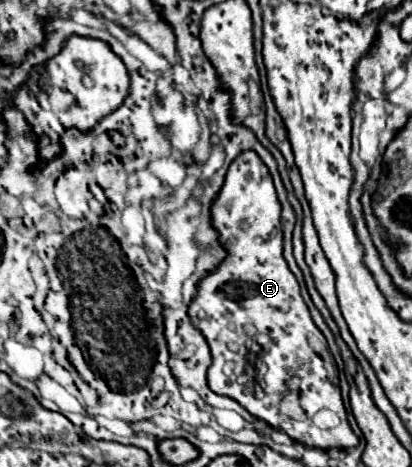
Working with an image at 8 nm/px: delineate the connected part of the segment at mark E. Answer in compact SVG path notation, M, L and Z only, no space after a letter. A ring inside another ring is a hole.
M253 150L241 152L229 164L229 170L225 174L225 182L211 204L211 226L217 230L219 242L225 248L227 256L213 272L209 272L199 282L197 294L191 300L189 310L187 310L189 318L193 318L193 326L197 326L197 330L201 330L201 334L205 334L205 340L209 342L209 348L211 348L213 362L209 366L207 384L215 394L233 398L249 414L253 414L259 420L265 420L275 430L285 432L295 442L301 442L305 446L313 446L313 448L321 448L321 450L355 448L359 444L359 438L353 434L353 430L347 422L347 412L343 408L339 386L335 384L335 380L329 378L323 358L309 344L309 338L319 338L323 342L323 334L313 324L307 304L303 302L303 298L299 294L299 284L283 258L283 234L281 234L281 220L279 218L281 218L281 206L279 206L267 166L261 162L261 158ZM245 324L253 324L257 328L257 334L269 336L269 342L271 342L271 350L265 356L265 360L267 360L269 368L273 368L273 370L267 376L263 376L263 380L255 378L257 386L253 380L249 386L243 386L237 382L239 374L245 374L245 366L247 366L247 356L245 356L247 352L239 344L241 328ZM291 376L299 376L299 380L301 380L299 382L299 398L301 398L301 408L307 414L307 420L303 420L303 422L291 420L279 412L281 398L285 394L289 394L287 382Z

